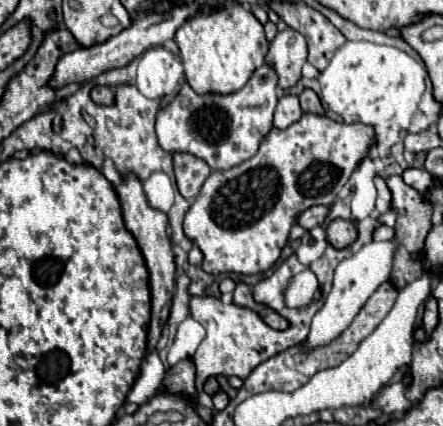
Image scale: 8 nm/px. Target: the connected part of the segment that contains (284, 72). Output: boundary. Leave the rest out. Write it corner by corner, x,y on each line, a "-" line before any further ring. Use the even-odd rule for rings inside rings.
294,29
280,31
270,43
270,51
266,55
266,65
274,69
278,75
278,87
288,89
294,87
302,77
302,65
306,63
306,39

